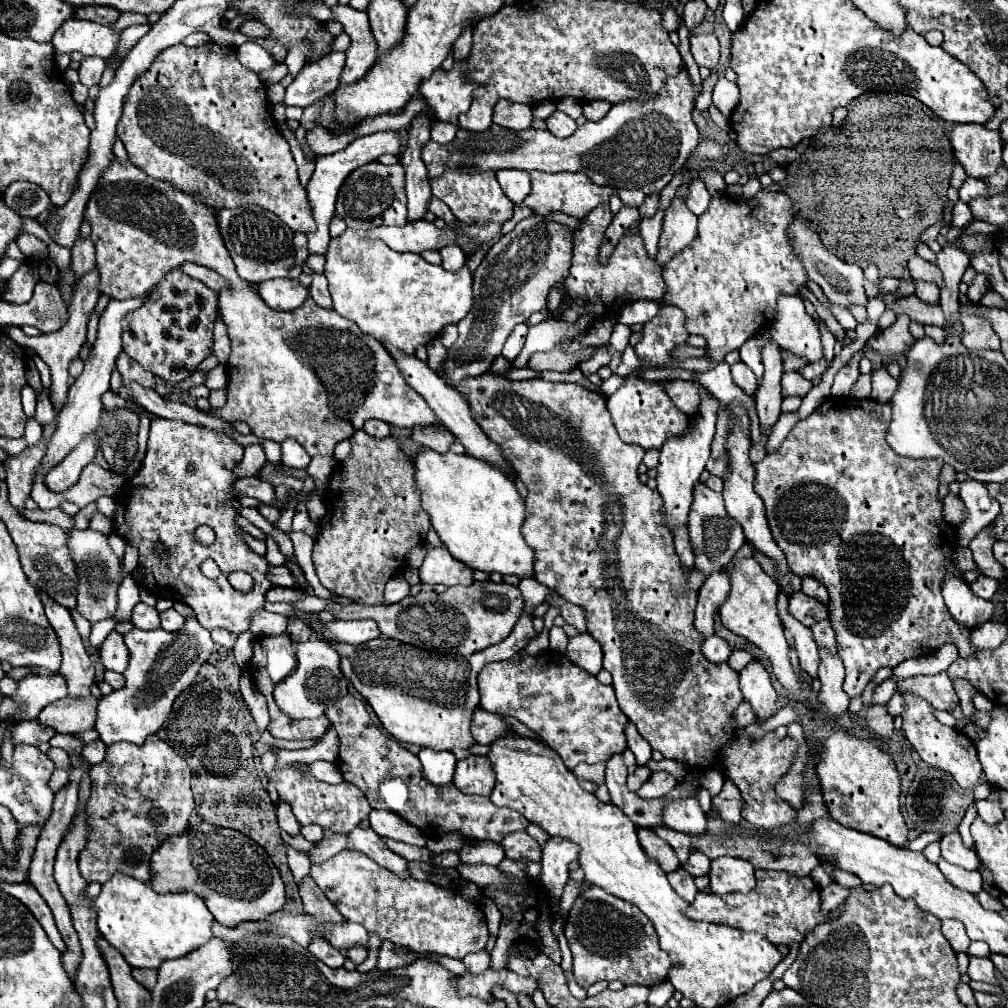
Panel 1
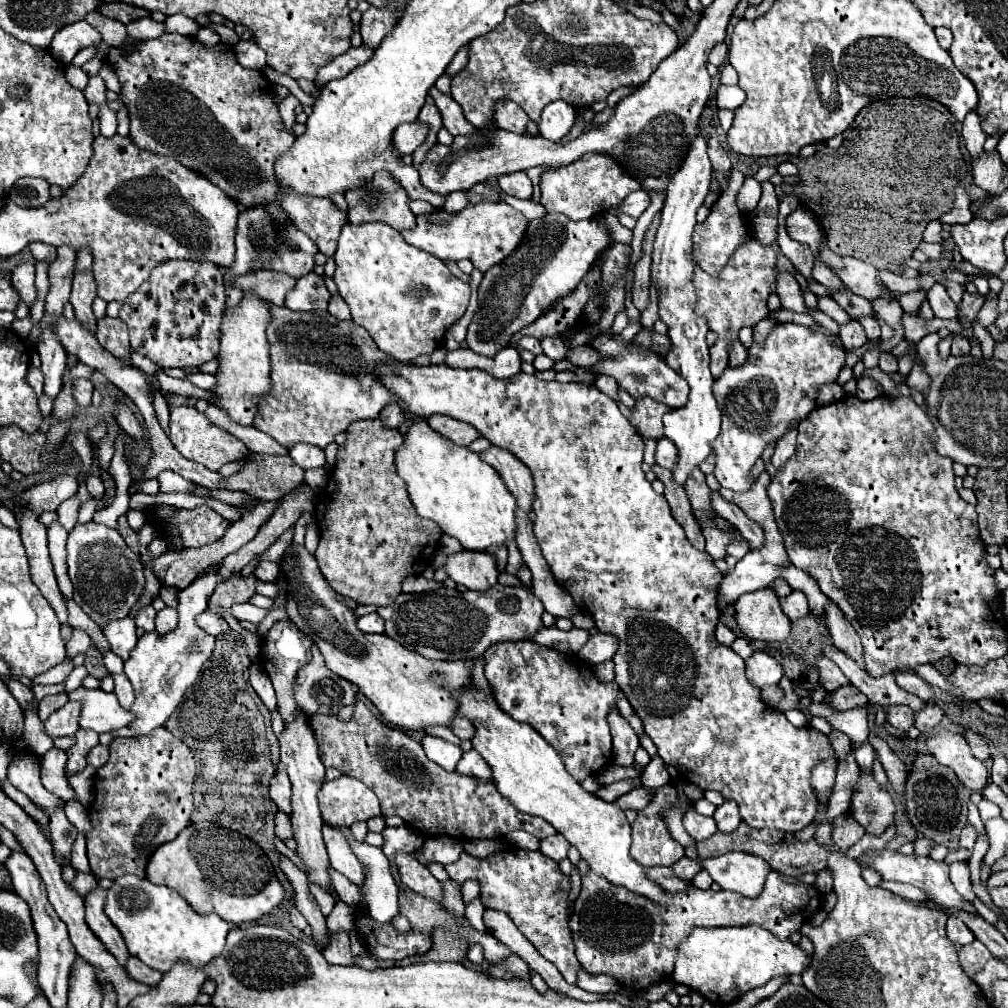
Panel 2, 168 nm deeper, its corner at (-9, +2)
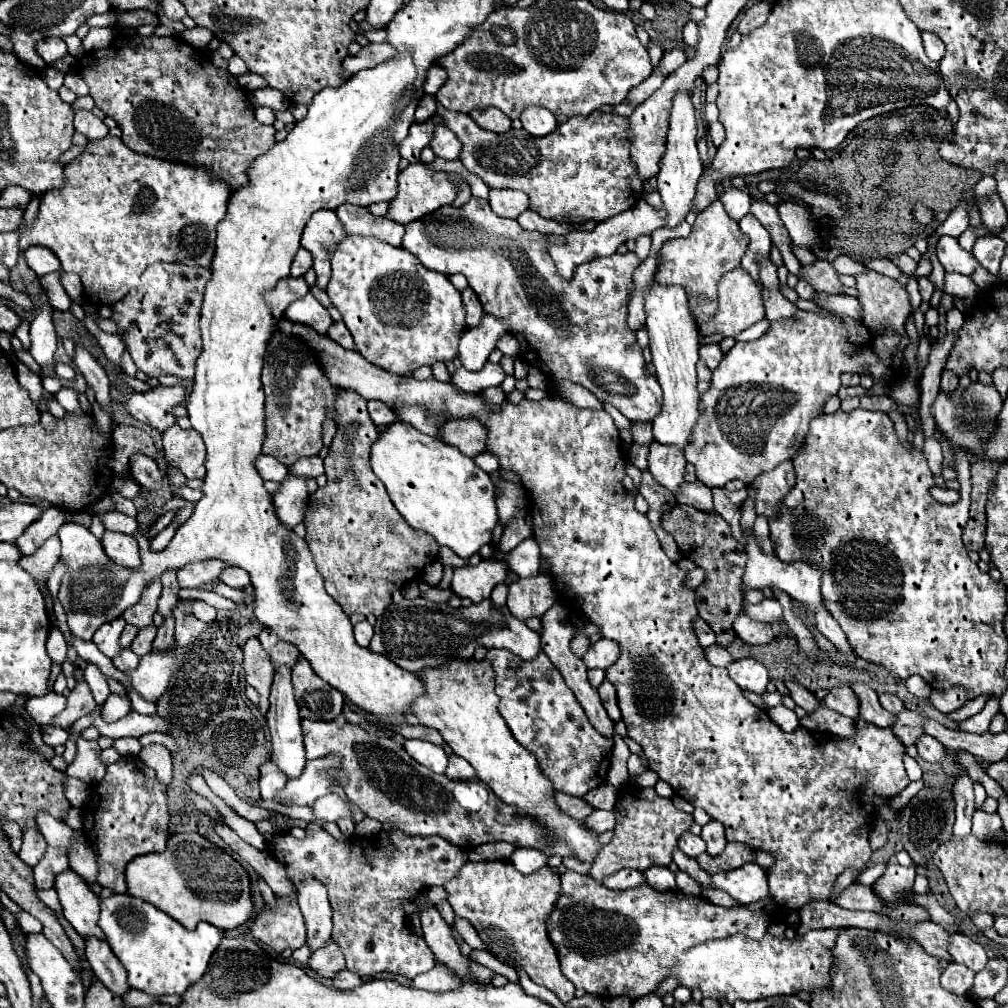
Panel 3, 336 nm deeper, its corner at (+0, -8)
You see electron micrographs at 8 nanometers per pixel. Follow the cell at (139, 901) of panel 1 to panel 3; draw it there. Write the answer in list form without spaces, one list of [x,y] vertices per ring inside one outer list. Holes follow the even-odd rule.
[[[129,894],[105,898],[101,902],[101,918],[97,924],[103,930],[113,954],[125,966],[129,988],[147,992],[151,996],[183,996],[187,986],[203,976],[211,954],[223,938],[223,932],[209,922],[199,922],[195,930],[187,930],[153,904]]]

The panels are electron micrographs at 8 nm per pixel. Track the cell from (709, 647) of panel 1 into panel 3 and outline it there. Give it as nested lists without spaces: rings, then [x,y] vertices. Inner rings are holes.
[[[699,616],[693,620],[693,630],[695,630],[697,640],[699,640],[699,644],[701,644],[703,648],[707,648],[707,646],[713,646],[713,644],[715,644],[713,630],[711,630],[711,628],[705,624],[705,620],[701,620]]]

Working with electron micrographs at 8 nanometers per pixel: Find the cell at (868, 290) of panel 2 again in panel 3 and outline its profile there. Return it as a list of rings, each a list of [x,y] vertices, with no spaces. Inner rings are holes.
[[[815,260],[811,266],[801,266],[799,276],[807,280],[817,292],[841,294],[841,282],[837,278],[837,272],[827,260]]]

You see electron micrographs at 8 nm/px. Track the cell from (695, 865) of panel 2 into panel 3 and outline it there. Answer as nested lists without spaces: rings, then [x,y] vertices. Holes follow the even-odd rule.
[[[653,866],[653,868],[647,868],[643,872],[645,876],[645,882],[655,888],[655,890],[675,890],[675,874],[663,866]]]

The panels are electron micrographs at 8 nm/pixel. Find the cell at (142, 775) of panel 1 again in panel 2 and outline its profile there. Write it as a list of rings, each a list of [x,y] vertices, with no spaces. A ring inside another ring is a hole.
[[[166,728],[154,730],[146,738],[114,738],[108,762],[98,768],[94,778],[94,802],[88,808],[92,830],[88,834],[88,860],[96,878],[118,878],[122,874],[146,876],[146,864],[158,846],[174,840],[188,824],[194,812],[192,786],[196,780],[196,760],[190,748],[172,736]]]

